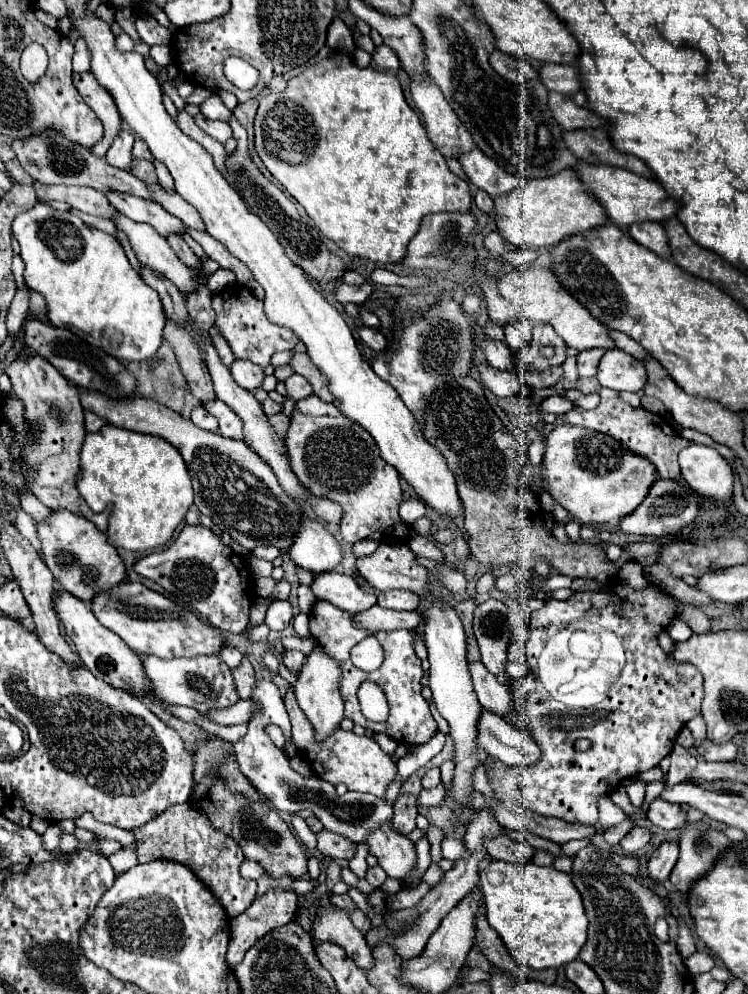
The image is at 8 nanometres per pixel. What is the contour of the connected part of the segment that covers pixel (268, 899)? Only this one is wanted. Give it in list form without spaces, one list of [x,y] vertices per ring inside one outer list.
[[[276,888],[276,890],[270,890],[268,894],[256,898],[246,912],[242,912],[238,918],[234,918],[230,922],[230,944],[228,944],[228,952],[226,952],[228,968],[234,970],[242,962],[246,950],[250,946],[254,946],[254,942],[258,942],[258,938],[262,938],[266,932],[292,922],[294,912],[296,912],[296,894],[294,892],[284,892],[284,890]]]

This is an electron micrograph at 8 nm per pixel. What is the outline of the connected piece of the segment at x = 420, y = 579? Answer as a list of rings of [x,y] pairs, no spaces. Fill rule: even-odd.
[[[380,544],[374,554],[356,558],[356,568],[376,590],[404,588],[422,596],[426,594],[428,572],[414,558],[408,544]]]

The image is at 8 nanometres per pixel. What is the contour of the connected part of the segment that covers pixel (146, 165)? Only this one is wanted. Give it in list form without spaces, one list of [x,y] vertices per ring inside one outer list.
[[[134,160],[132,172],[134,172],[138,178],[142,178],[142,180],[156,182],[156,170],[154,170],[154,164],[152,164],[152,162],[136,162],[136,160]]]

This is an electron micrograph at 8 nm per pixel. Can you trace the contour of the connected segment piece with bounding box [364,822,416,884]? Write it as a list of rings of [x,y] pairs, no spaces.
[[[386,822],[370,830],[364,844],[368,846],[368,852],[378,858],[380,866],[390,878],[404,880],[408,884],[406,876],[414,868],[416,852],[414,844],[406,836],[402,836],[390,822]]]

